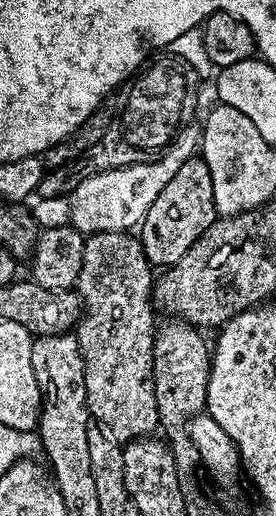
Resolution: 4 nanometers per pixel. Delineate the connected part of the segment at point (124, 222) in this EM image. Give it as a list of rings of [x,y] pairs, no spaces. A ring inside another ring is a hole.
[[[189,124],[176,135],[171,146],[151,162],[123,166],[117,170],[107,170],[101,174],[91,174],[76,183],[76,190],[70,196],[71,226],[81,234],[98,232],[125,232],[139,227],[143,222],[150,204],[158,200],[158,192],[170,184],[170,179],[197,153],[202,142],[202,130],[199,125]]]

